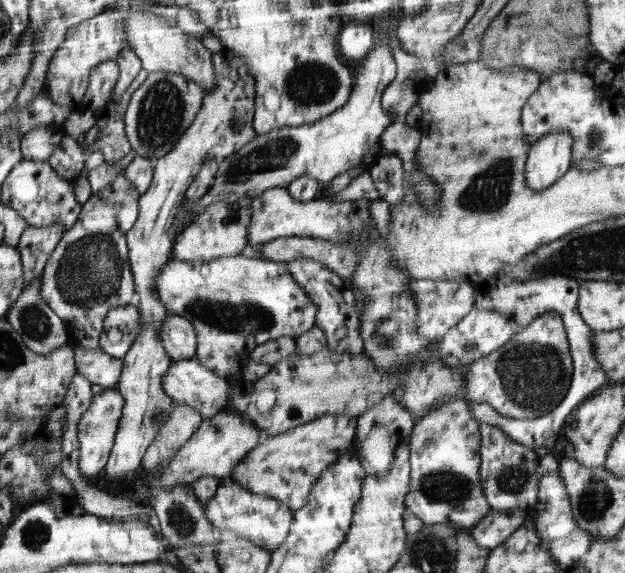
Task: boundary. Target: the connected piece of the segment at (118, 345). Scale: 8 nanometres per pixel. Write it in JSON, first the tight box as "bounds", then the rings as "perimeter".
{"bounds":[100,306,141,359],"perimeter":[[[117,306],[107,314],[100,346],[106,354],[123,359],[138,340],[141,330],[137,306]]]}

